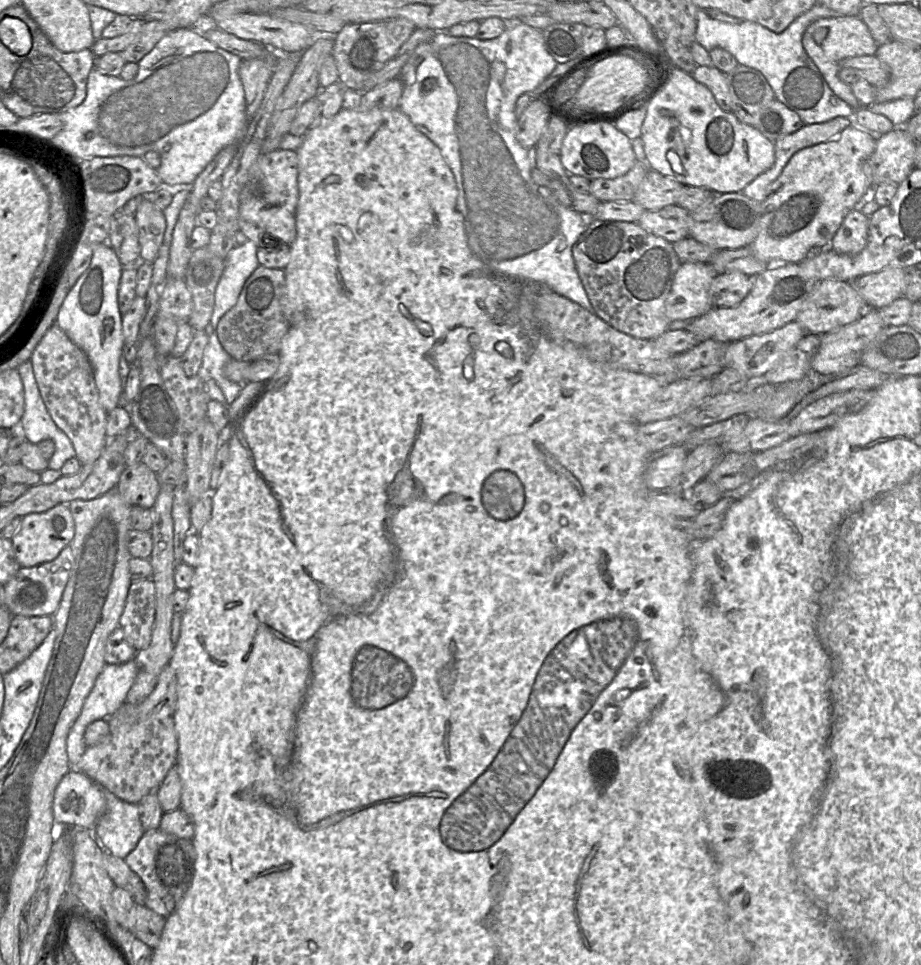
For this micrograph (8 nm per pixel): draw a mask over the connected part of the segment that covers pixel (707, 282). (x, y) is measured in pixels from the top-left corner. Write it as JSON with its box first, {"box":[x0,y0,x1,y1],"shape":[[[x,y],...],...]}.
{"box":[666,263,717,320],"shape":[[[682,263],[666,301],[668,319],[693,320],[712,309],[710,286],[717,274],[711,263]]]}

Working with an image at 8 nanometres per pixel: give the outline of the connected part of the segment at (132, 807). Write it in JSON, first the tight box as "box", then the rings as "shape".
{"box":[93,789,145,859],"shape":[[[107,789],[102,790],[106,810],[97,821],[93,834],[105,851],[125,859],[136,848],[145,832],[139,804],[125,802]]]}

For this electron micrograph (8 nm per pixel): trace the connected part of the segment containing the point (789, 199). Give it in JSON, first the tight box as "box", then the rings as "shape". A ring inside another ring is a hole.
{"box":[748,124,877,263],"shape":[[[852,124],[834,138],[796,152],[770,187],[770,195],[761,202],[759,231],[748,246],[753,256],[764,263],[773,260],[799,263],[811,255],[813,248],[828,246],[845,215],[862,198],[868,198],[873,188],[865,173],[865,163],[875,150],[876,137],[877,135]]]}

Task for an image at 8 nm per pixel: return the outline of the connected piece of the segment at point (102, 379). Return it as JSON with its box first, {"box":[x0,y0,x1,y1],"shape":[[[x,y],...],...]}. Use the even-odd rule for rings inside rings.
{"box":[55,242,124,414],"shape":[[[108,242],[97,244],[88,268],[78,278],[65,297],[55,324],[86,354],[93,368],[94,380],[99,395],[99,404],[108,414],[119,406],[121,379],[119,361],[123,354],[124,337],[122,331],[122,315],[118,307],[118,288],[123,265]]]}

